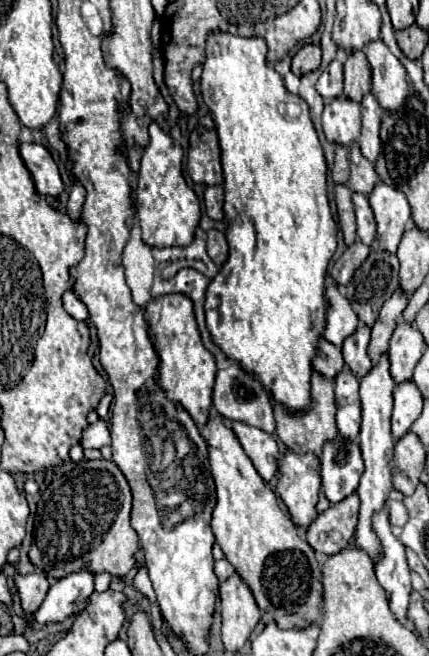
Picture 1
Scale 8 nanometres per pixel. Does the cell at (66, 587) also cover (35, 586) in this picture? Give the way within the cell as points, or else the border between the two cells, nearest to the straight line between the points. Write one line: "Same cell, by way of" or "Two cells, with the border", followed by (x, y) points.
Two cells, with the border (33, 616), (34, 613), (41, 607), (43, 600), (45, 600), (45, 596), (47, 595), (47, 592), (49, 591), (51, 584)

